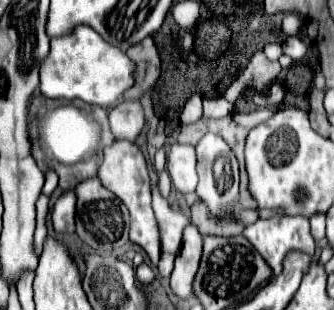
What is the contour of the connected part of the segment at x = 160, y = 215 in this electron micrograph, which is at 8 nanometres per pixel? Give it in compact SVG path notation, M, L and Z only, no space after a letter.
M158 183L152 190L152 207L156 214L156 222L158 222L162 252L176 254L180 250L180 236L182 236L184 226L188 224L188 218L170 208L168 200L164 200L158 192Z

